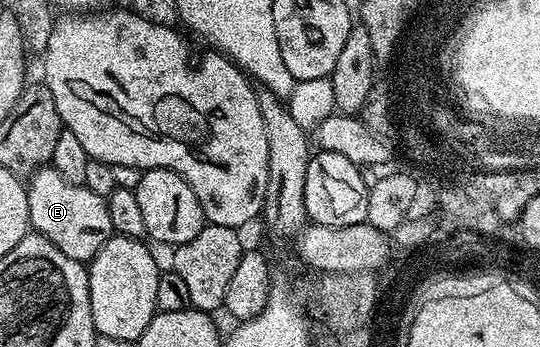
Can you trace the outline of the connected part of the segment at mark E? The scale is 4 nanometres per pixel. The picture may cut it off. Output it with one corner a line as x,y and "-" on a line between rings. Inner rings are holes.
52,165
34,171
27,183
29,192
29,221
32,230
47,237
67,257
91,261
109,236
114,234
111,213
106,199
79,183
67,181

